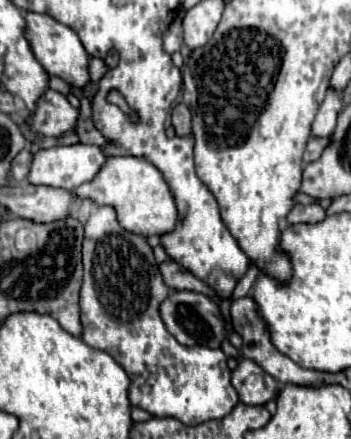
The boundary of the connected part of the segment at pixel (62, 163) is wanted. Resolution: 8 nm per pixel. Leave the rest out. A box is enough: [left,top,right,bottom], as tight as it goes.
[27,143,107,189]

